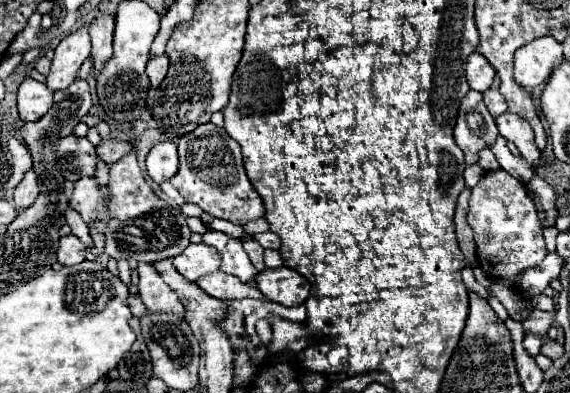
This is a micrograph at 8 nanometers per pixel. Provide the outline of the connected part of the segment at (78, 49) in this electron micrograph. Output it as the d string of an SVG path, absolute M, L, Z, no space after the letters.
M83 26L79 32L73 32L67 38L63 38L55 48L55 58L47 74L45 86L51 92L69 88L77 80L79 68L89 54L91 54L91 42L87 26Z

